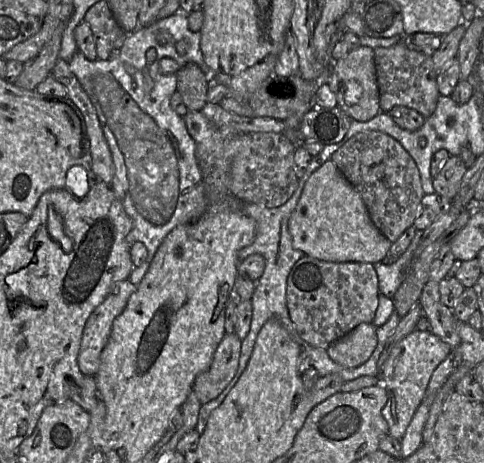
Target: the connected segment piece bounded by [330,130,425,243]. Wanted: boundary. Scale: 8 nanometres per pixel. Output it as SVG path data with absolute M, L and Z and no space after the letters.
M377 130L362 131L336 150L330 160L359 192L373 224L391 243L413 226L425 192L415 161L396 139Z

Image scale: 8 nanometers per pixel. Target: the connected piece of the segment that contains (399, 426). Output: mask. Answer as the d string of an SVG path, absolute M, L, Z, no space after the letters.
M414 330L397 342L379 371L380 383L388 392L382 416L388 425L388 435L401 440L416 410L423 401L428 383L436 367L445 360L451 347L429 331Z

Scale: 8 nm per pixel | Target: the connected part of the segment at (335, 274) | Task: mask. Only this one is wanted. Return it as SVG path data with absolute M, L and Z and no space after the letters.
M303 256L287 278L286 303L297 336L308 346L327 349L361 323L372 323L379 303L373 264L328 262Z

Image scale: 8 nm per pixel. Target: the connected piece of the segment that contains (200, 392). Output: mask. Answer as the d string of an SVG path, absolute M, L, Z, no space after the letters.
M225 333L209 369L198 374L193 391L200 404L217 398L233 380L239 365L242 340L235 333Z

